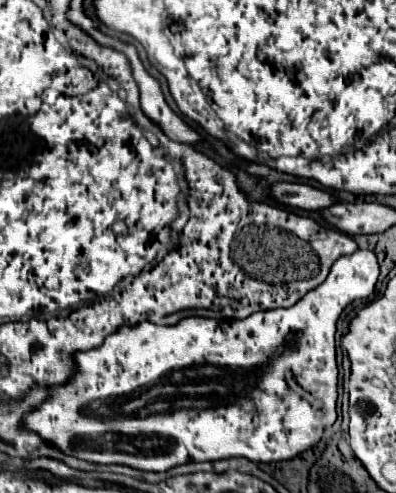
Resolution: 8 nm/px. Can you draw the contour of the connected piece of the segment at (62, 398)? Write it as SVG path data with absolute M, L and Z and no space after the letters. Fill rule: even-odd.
M357 250L349 256L341 256L327 280L307 292L295 306L291 308L281 308L281 310L265 310L265 312L255 312L249 318L243 320L223 320L217 322L209 320L209 318L183 318L179 324L175 326L157 326L151 322L143 322L141 326L133 326L125 330L119 330L117 334L111 334L111 338L105 338L103 346L95 348L95 350L87 350L81 354L75 354L77 358L77 374L75 378L61 388L53 390L53 396L39 406L35 412L31 412L25 422L25 426L29 430L35 430L37 434L41 434L41 438L45 438L47 442L53 442L57 448L61 448L65 454L89 460L89 462L97 462L97 464L127 464L133 466L137 470L151 470L151 472L165 472L177 464L185 464L185 462L213 462L213 460L221 460L221 458L231 458L231 456L245 456L253 462L281 462L281 460L291 460L297 454L305 452L307 448L313 448L321 436L323 430L327 426L331 426L337 420L337 362L335 362L335 322L341 314L341 310L351 304L355 298L367 298L373 294L375 290L375 282L379 278L379 264L377 264L377 256L371 250ZM285 370L291 370L297 384L307 392L307 396L297 394L295 390L291 390L285 382Z

